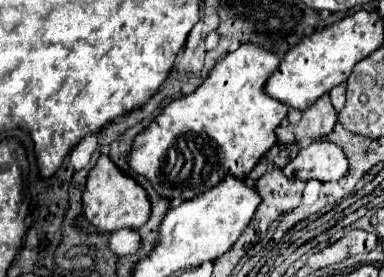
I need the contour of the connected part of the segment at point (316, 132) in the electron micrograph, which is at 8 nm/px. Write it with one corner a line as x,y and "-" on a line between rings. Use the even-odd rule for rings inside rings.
324,94
316,104
302,112
302,120
298,124
282,124
276,130
278,142
292,144
302,140
320,140
332,132
336,124
336,110
330,104
330,96

